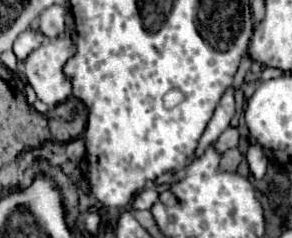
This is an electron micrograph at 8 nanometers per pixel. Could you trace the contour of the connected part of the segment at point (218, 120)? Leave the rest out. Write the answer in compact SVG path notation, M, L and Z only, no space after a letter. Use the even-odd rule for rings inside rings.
M229 87L223 93L223 97L221 97L221 101L219 101L219 105L217 105L213 117L211 117L211 121L207 123L207 129L205 129L205 133L199 139L199 147L197 147L195 155L201 155L229 127L229 121L231 121L233 115L235 115L235 89Z

